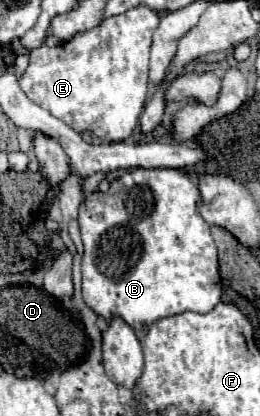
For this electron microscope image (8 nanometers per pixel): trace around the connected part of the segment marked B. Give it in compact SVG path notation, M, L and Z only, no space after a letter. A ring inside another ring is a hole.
M133 168L115 178L107 192L91 192L79 210L83 236L83 298L105 320L121 316L131 328L143 328L153 320L187 310L211 312L221 300L217 246L209 224L197 210L199 190L189 176L177 170Z

